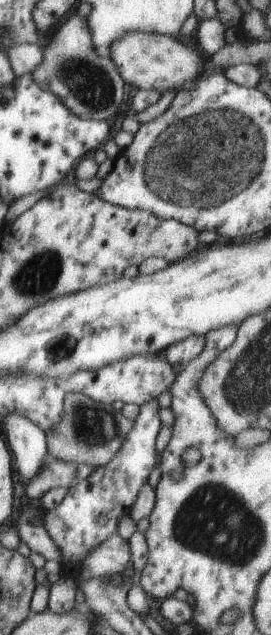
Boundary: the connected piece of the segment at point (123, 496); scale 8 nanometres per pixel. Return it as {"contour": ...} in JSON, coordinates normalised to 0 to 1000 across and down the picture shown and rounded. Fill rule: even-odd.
{"contour":[[[557,630],[557,633],[517,639],[513,655],[465,687],[446,706],[417,718],[417,724],[380,735],[358,735],[328,751],[292,756],[277,765],[251,767],[247,778],[225,789],[225,794],[210,800],[181,803],[151,816],[148,824],[173,835],[173,841],[188,844],[188,850],[203,854],[203,860],[218,860],[240,885],[299,890],[343,863],[358,863],[373,854],[387,854],[395,847],[410,847],[417,841],[432,839],[432,830],[446,816],[476,811],[502,781],[509,781],[513,773],[542,759],[557,740],[579,731],[576,693],[598,672],[598,665],[587,660],[587,644],[583,630]]]}

